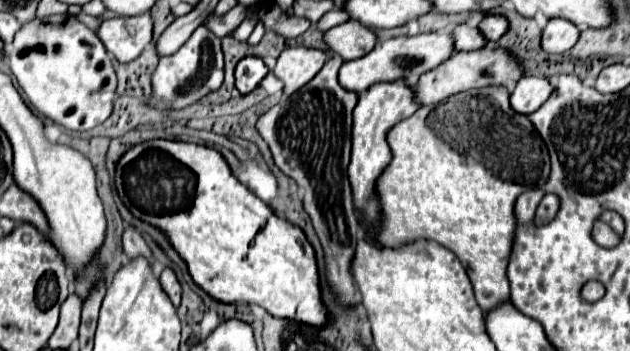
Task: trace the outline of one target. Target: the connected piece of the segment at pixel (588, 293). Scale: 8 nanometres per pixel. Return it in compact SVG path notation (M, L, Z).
M588 281L588 283L580 289L580 295L582 295L584 301L594 303L594 301L598 301L598 299L604 297L604 291L606 291L606 289L604 289L602 283L598 283L598 281Z

